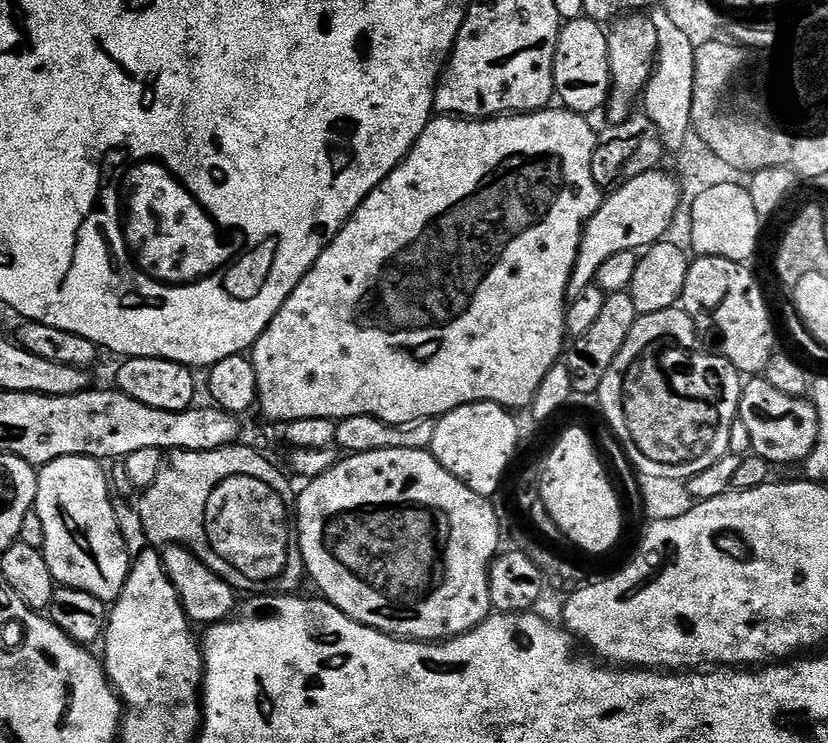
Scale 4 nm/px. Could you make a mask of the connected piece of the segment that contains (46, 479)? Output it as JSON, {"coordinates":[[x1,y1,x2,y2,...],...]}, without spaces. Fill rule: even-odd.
{"coordinates":[[67,456,66,458,58,458,54,462,43,465,39,469,36,478,36,503,34,511,42,520,43,533,45,535,44,547,42,549,46,558,46,566,50,566,50,574,57,585,73,588,74,590,82,590,86,594,94,594,94,598,105,602,115,602,120,597,122,586,128,577,130,567,130,557,126,546,122,542,122,534,118,534,118,522,114,518,114,496,108,493,108,476,104,473,105,465,99,460,91,460,89,456]]}

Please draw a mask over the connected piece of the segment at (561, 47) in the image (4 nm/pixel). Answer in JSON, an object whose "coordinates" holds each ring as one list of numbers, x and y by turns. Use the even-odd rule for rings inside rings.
{"coordinates":[[569,20,560,29,554,54,554,86,559,103,569,112,596,112,612,92,608,33,599,20],[561,100,561,101,560,101]]}

